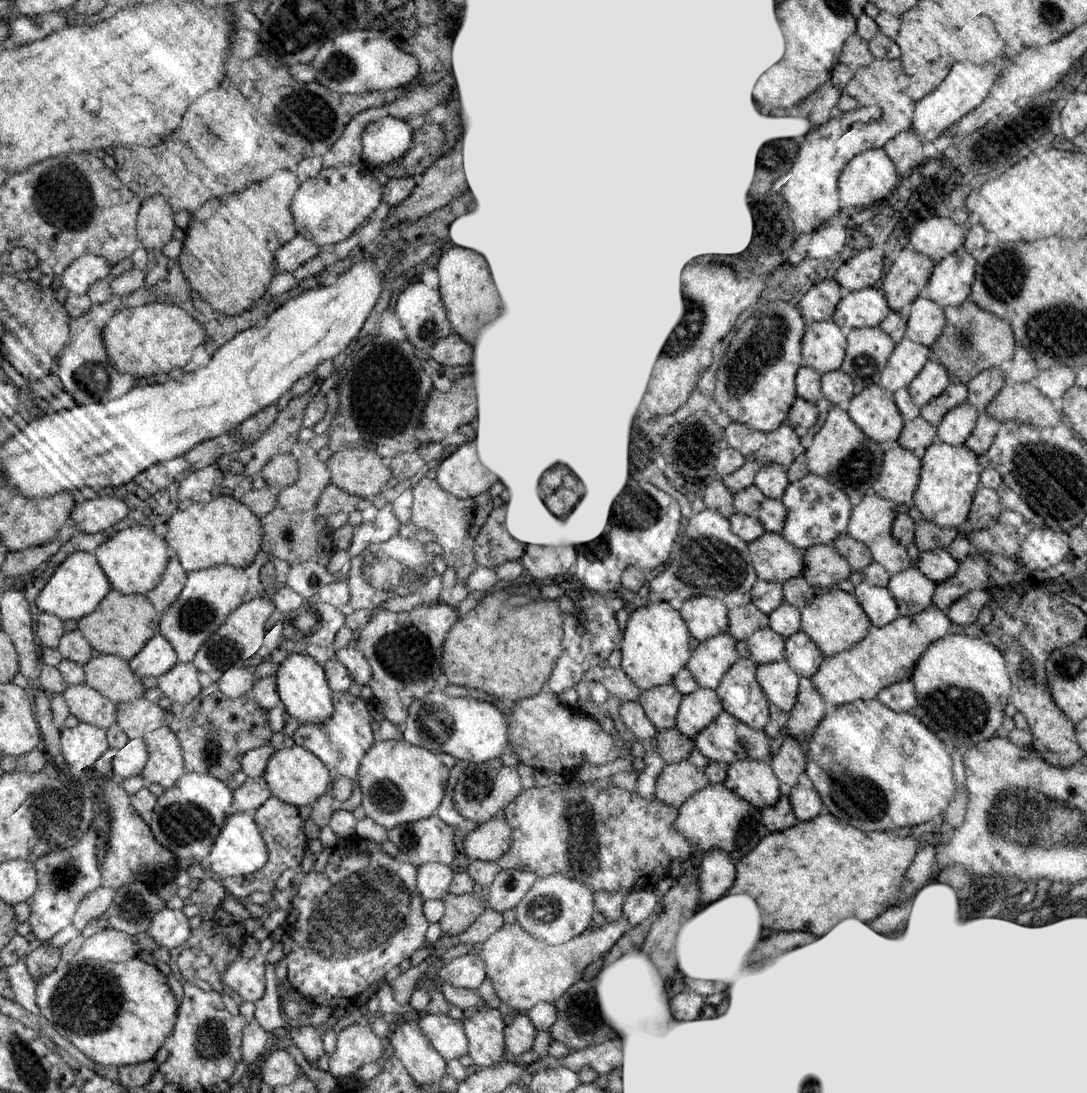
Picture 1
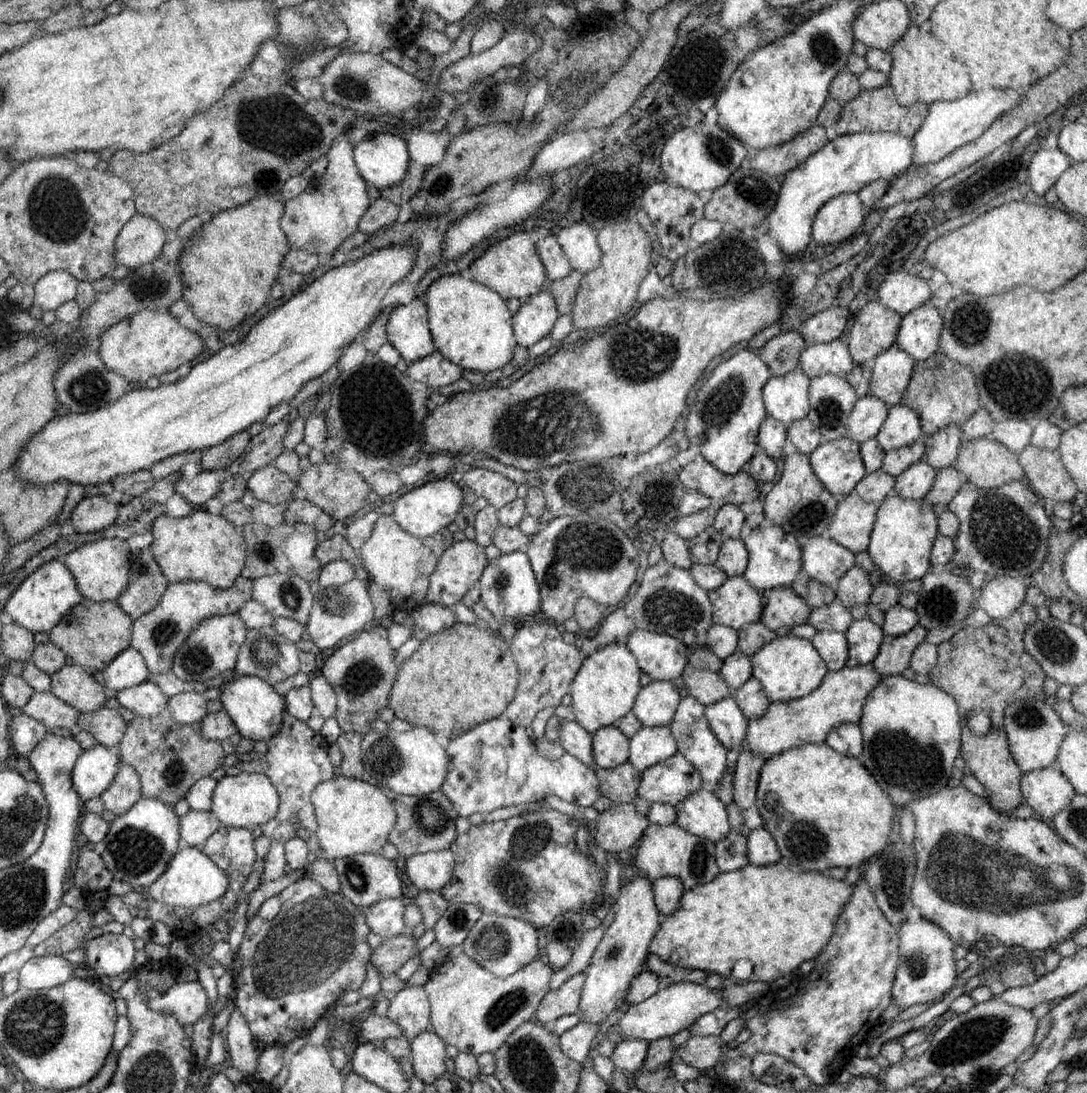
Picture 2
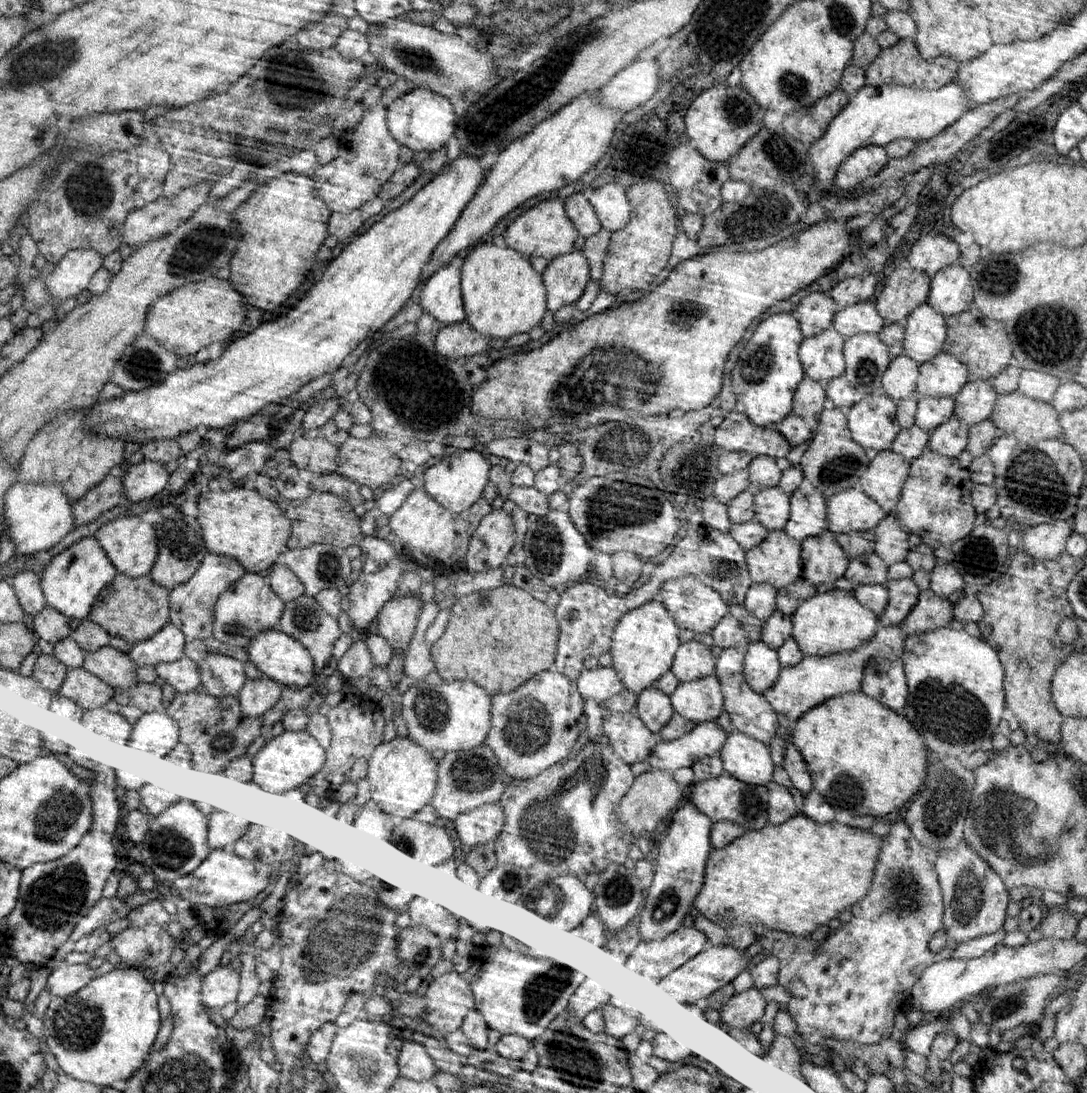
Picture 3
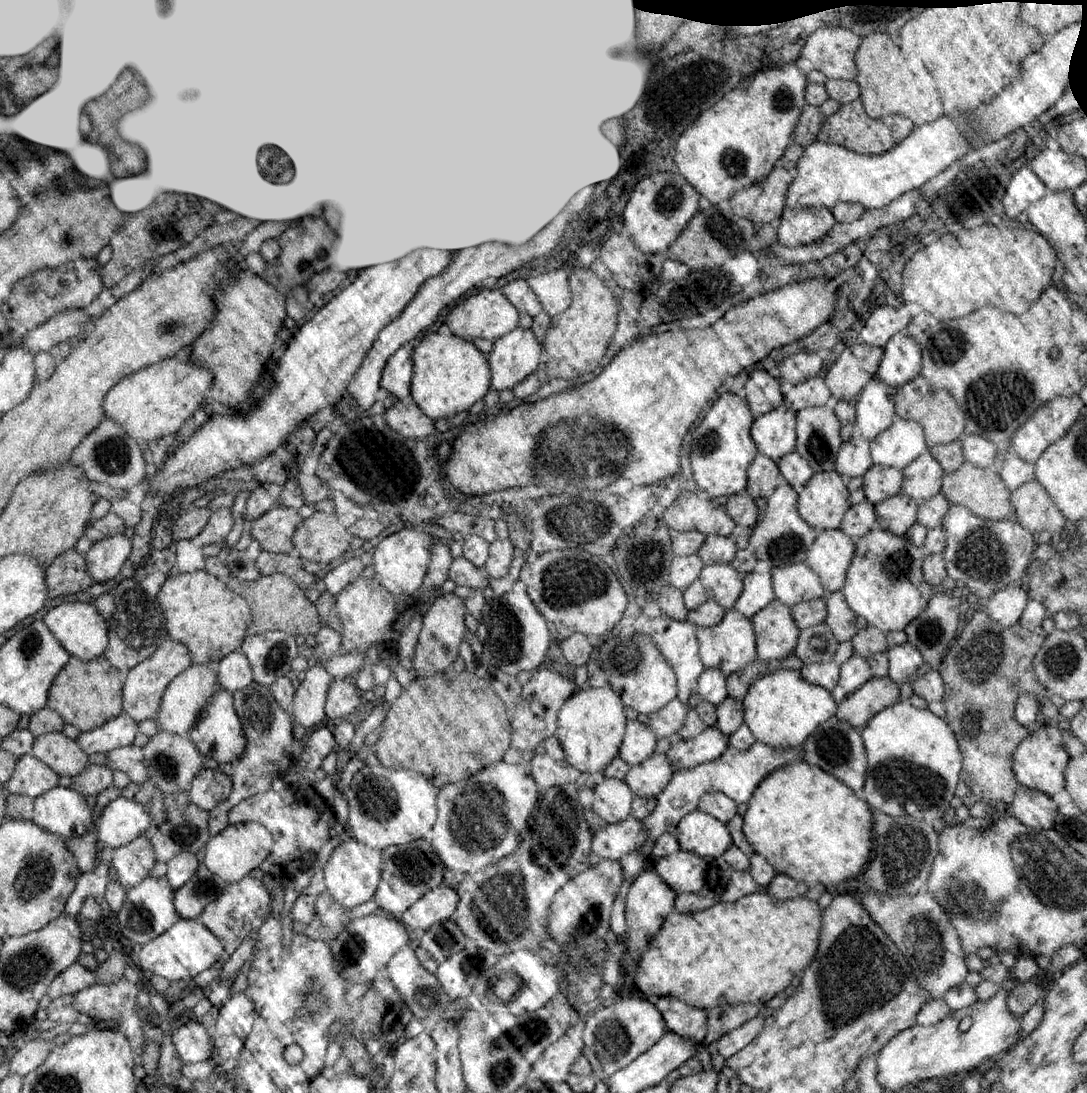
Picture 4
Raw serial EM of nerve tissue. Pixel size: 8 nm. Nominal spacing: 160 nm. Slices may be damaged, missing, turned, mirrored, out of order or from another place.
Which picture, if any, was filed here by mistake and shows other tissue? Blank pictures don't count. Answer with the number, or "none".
none

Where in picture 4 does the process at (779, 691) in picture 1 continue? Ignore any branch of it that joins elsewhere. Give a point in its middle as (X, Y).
(712, 742)

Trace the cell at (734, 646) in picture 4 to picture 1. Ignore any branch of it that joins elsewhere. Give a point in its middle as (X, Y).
(775, 559)

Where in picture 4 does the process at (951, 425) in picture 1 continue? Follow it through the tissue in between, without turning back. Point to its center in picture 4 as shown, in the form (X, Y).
(895, 514)

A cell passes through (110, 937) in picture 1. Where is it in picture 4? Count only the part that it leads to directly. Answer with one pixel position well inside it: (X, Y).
(32, 1055)

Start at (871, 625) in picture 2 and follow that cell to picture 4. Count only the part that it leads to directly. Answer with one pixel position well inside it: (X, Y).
(856, 672)

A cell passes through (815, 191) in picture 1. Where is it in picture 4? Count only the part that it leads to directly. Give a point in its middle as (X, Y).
(827, 174)

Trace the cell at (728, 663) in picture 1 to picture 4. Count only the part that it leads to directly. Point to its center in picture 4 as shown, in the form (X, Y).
(639, 743)

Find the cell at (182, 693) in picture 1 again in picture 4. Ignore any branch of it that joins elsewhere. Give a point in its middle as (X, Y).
(132, 760)

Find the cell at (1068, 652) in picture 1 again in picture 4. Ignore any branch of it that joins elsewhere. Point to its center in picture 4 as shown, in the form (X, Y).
(1040, 763)

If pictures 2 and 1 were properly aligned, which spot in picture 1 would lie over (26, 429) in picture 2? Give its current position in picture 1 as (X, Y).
(46, 423)

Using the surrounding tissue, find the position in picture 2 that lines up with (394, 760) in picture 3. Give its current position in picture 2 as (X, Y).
(345, 802)

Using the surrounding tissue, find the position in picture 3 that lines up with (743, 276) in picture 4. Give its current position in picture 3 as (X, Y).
(798, 203)

